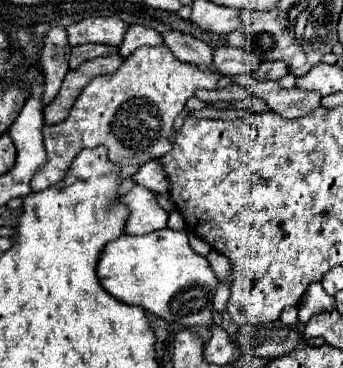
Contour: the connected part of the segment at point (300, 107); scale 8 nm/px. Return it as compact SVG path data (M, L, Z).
M252 73L246 75L234 75L230 77L234 85L246 87L252 95L262 97L272 111L286 119L296 119L312 113L314 109L320 107L320 93L316 91L302 91L298 87L292 89L282 89L278 87L276 81L256 81Z

